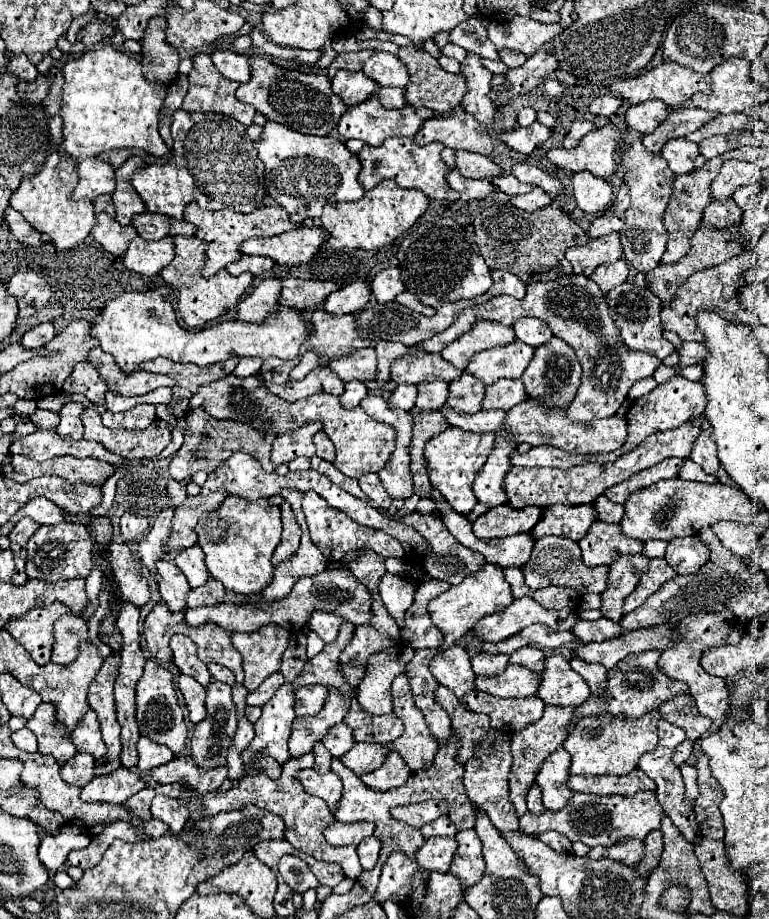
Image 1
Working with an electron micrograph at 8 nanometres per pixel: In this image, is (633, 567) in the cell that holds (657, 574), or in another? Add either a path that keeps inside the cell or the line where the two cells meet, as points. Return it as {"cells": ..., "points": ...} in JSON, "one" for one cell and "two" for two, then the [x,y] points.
{"cells":"two","points":[[623,614],[622,607],[626,597],[636,588],[640,577],[648,571],[650,559]]}

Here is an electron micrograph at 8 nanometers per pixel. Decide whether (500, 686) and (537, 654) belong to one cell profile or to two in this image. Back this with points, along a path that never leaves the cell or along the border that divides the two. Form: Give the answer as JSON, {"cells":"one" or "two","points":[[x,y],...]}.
{"cells":"two","points":[[509,664],[518,664],[524,667],[528,667],[529,670],[536,671],[536,673],[543,674]]}

